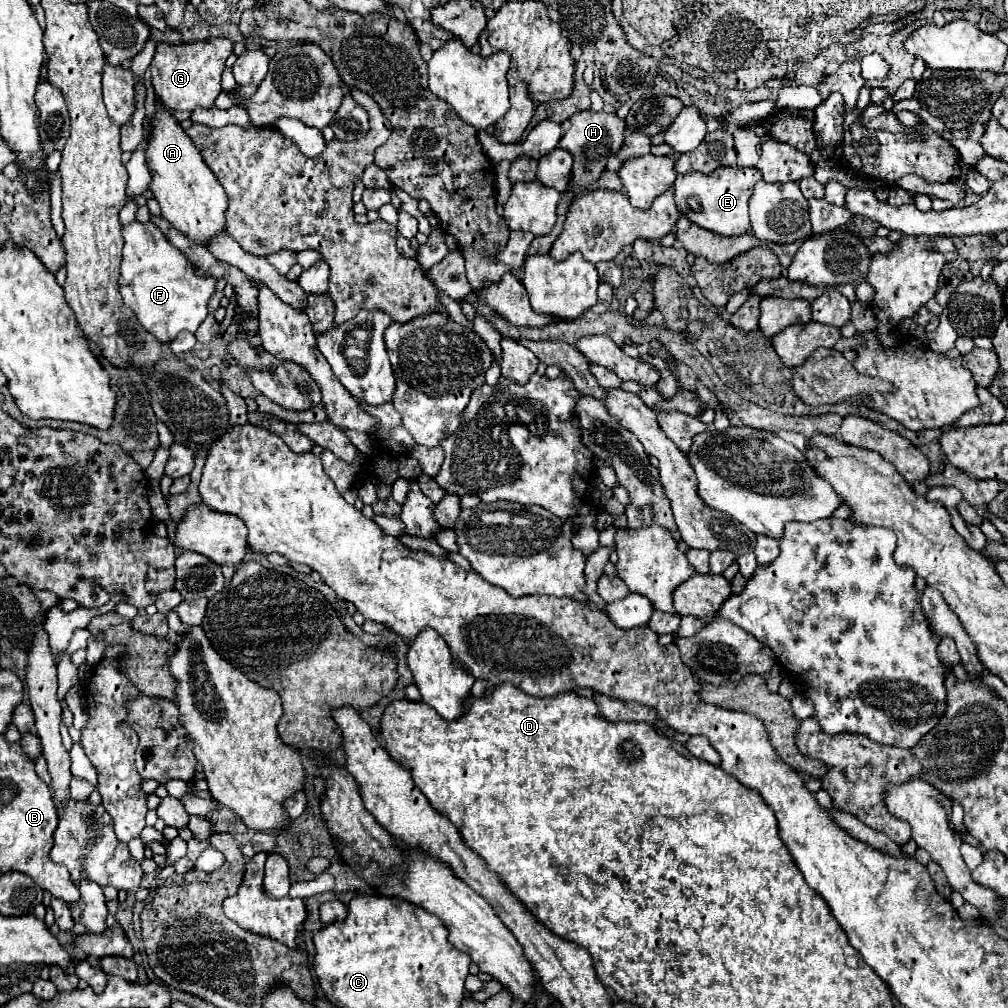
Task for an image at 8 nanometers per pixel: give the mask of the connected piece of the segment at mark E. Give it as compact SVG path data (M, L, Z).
M721 166L711 174L679 174L675 188L675 204L683 216L687 216L697 226L715 232L719 236L741 236L747 234L749 228L749 196L753 194L753 186L761 180L761 172L757 168L741 168L741 166Z

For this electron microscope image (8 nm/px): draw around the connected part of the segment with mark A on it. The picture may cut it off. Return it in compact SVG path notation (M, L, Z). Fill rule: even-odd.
M159 102L157 112L151 118L151 140L145 150L147 166L153 174L151 192L161 206L161 214L171 222L189 242L207 246L217 234L227 232L225 210L227 196L215 174L203 164L203 158L189 136L183 132L179 122L171 116L171 112Z

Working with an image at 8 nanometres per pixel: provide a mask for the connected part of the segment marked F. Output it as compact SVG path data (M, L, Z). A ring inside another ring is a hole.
M131 222L123 226L123 238L125 246L119 276L123 304L135 312L141 326L157 336L159 342L167 344L183 330L195 332L209 314L207 302L215 292L215 278L197 276L189 260L165 240L153 222Z

